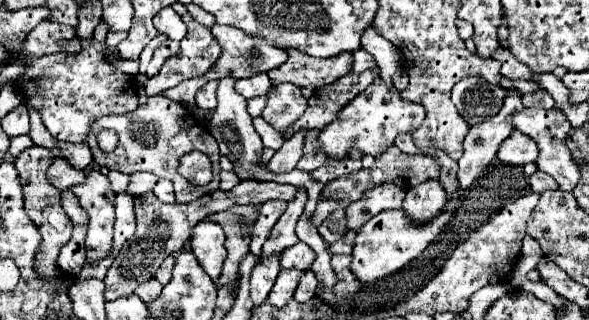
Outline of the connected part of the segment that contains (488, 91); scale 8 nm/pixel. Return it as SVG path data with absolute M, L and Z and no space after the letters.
M467 77L453 87L451 99L459 111L459 115L469 123L477 125L497 115L503 107L503 99L507 91L499 85L491 85L483 81L483 77Z

